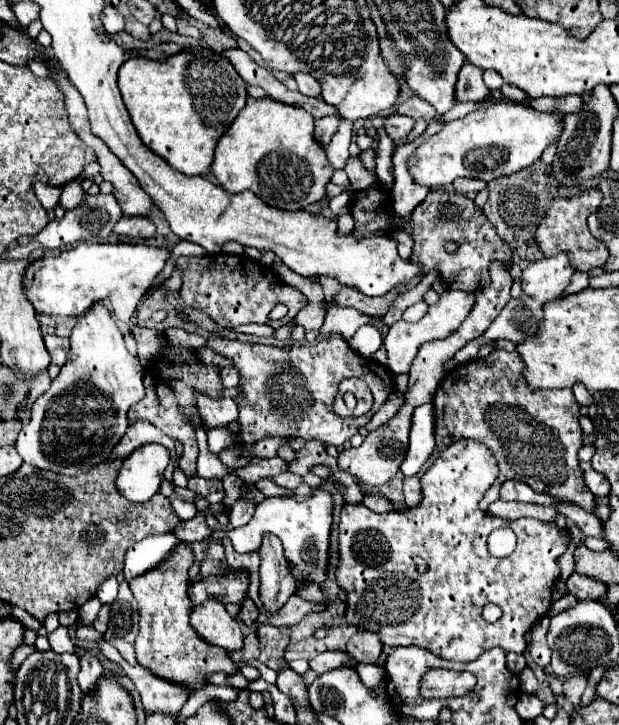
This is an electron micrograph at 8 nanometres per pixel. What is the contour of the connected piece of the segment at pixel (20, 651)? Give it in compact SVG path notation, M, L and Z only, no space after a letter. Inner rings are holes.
M21 644L15 652L13 652L13 658L11 658L11 664L17 668L25 658L27 658L27 654L33 654L33 650L37 650L35 646L27 646L27 644Z

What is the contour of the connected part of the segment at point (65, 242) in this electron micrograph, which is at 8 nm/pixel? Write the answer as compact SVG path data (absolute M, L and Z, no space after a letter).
M97 194L97 196L85 196L85 200L71 212L65 212L63 220L53 220L49 222L39 234L34 236L22 236L17 241L20 245L25 245L32 241L41 242L43 246L47 248L61 248L61 246L71 246L71 244L77 244L77 242L91 242L91 240L105 240L115 222L123 216L121 212L121 206L119 202L109 194Z

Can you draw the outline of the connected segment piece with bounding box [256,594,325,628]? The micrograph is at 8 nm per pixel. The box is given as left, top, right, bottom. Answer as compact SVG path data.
M293 594L278 614L271 615L270 618L264 614L259 614L256 625L257 628L266 623L278 627L292 626L299 623L309 612L320 612L324 608L320 603L309 602L303 600L297 594Z

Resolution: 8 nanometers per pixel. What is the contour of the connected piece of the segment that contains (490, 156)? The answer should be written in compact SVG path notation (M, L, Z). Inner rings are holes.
M483 100L481 106L483 106L481 110L475 110L471 114L467 114L465 118L445 122L445 126L439 134L429 138L415 150L415 154L409 158L409 172L413 174L417 184L435 190L435 188L453 184L461 176L481 178L485 182L501 178L501 176L509 176L513 172L519 172L519 170L531 166L533 162L537 162L541 158L541 154L551 144L557 144L561 138L561 122L563 122L561 114L539 112L539 110L531 108L527 102L509 102L509 100Z

